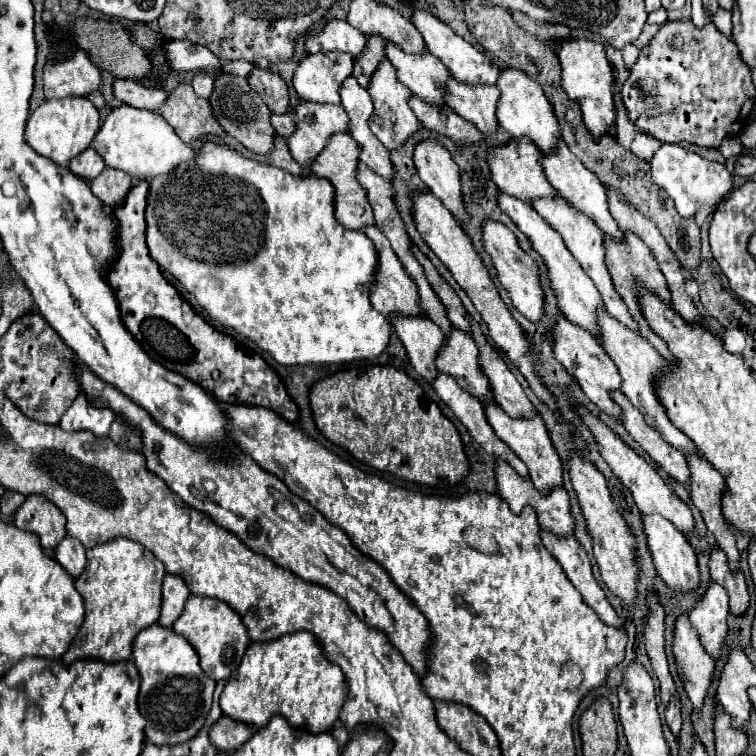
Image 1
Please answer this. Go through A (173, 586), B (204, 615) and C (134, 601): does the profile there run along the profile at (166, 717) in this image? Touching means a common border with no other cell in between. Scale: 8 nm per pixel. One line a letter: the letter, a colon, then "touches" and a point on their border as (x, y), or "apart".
A: touches (163, 626)
B: touches (196, 652)
C: touches (136, 635)

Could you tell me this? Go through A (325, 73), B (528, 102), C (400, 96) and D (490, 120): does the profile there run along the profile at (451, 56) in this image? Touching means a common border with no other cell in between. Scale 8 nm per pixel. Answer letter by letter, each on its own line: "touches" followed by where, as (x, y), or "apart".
A: apart
B: touches (498, 75)
C: apart
D: touches (470, 83)

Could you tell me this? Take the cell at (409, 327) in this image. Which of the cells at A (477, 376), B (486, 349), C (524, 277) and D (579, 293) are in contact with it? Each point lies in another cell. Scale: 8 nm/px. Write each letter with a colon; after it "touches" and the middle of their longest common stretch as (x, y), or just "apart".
A: touches (438, 354)
B: apart
C: apart
D: apart

